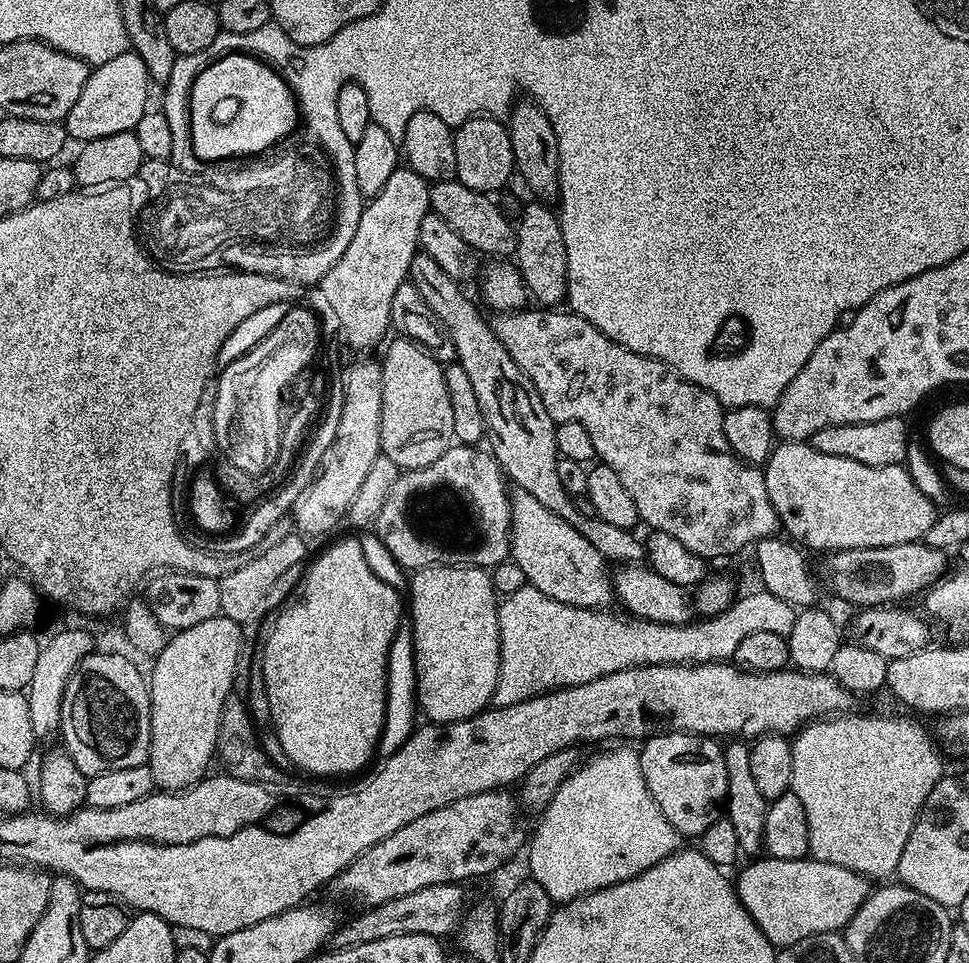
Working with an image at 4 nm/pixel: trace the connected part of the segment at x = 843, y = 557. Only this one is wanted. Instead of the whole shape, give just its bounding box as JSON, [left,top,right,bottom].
[823,542,946,608]

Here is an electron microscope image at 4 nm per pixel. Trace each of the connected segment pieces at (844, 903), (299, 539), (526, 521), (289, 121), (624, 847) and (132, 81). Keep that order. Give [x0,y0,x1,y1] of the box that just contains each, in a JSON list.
[[734,856,870,946],[219,534,309,626],[509,487,614,610],[187,48,301,164],[526,746,682,904],[68,51,149,142]]

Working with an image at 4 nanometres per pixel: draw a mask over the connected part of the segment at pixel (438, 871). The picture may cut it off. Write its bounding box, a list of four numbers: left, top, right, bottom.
[331,790,528,908]

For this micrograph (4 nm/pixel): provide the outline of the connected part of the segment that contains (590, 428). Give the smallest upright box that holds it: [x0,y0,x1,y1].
[490,306,780,562]

